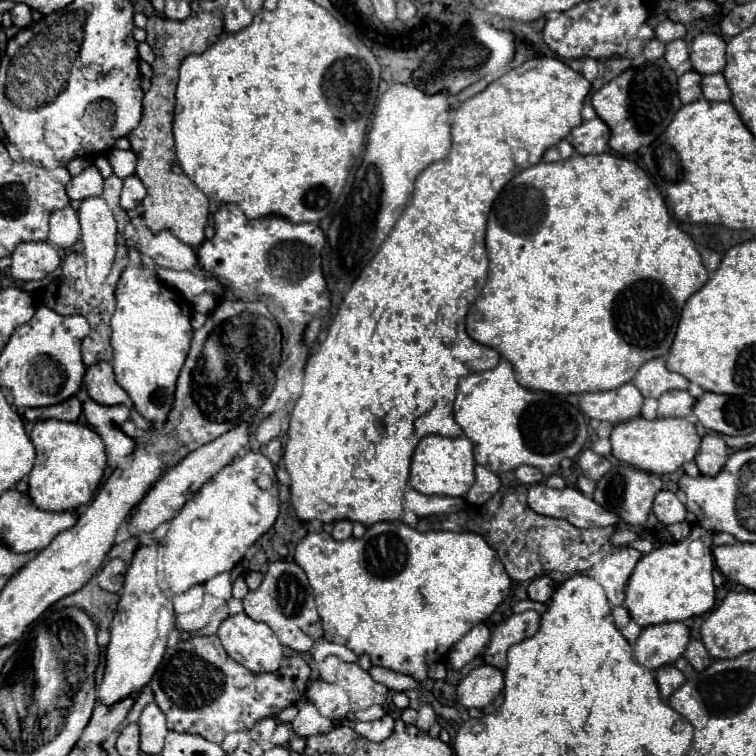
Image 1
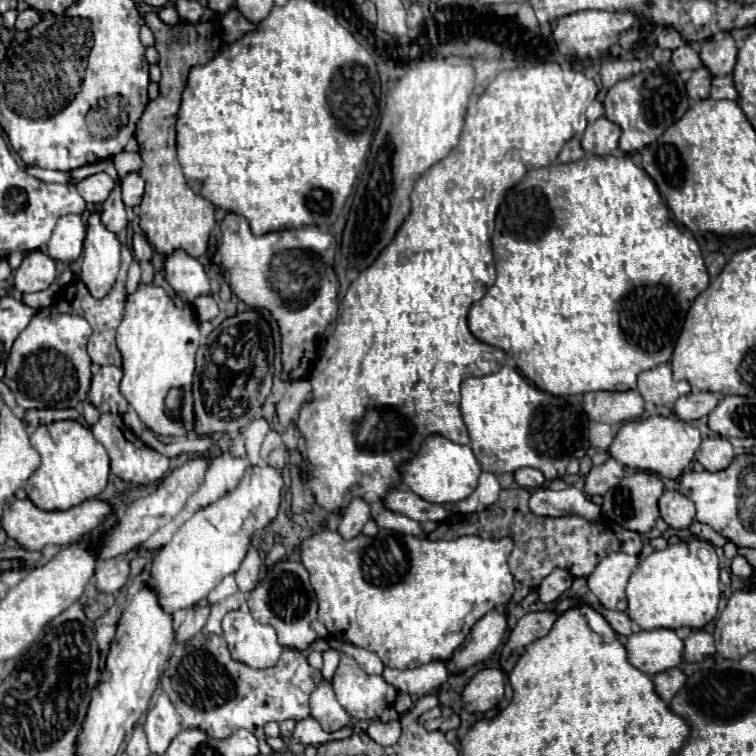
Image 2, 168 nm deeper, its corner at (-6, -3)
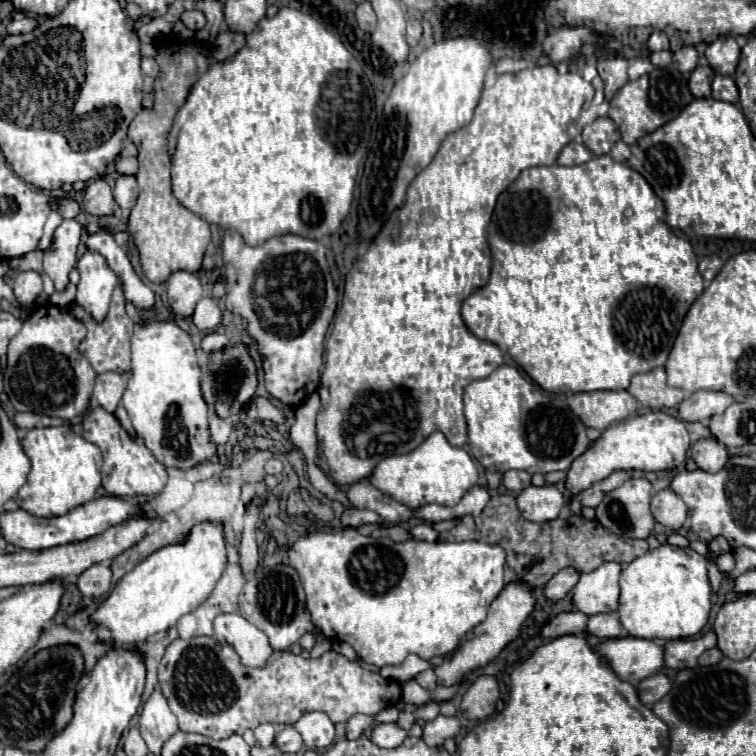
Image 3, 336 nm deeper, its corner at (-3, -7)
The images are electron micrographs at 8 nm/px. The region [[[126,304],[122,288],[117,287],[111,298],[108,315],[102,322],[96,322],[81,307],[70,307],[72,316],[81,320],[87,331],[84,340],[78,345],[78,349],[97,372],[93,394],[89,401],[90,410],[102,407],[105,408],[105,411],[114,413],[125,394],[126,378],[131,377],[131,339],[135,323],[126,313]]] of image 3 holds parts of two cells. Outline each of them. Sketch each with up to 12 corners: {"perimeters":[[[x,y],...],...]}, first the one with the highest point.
{"perimeters":[[[122,288],[96,322],[70,307],[87,331],[78,349],[97,375],[131,377],[135,323]],[[117,372],[96,375],[89,409],[114,413],[125,394]]]}

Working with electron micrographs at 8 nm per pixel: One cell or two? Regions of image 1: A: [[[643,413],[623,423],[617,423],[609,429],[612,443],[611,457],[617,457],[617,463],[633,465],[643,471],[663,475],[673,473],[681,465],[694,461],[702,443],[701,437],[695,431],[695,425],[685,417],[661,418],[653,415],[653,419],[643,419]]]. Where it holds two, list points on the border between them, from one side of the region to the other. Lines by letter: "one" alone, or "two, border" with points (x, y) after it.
A: one

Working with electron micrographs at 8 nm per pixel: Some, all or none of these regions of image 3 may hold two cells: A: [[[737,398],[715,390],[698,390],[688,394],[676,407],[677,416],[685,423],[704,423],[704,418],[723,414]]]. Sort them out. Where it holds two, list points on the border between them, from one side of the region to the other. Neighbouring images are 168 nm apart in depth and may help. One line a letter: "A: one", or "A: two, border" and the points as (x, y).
A: one

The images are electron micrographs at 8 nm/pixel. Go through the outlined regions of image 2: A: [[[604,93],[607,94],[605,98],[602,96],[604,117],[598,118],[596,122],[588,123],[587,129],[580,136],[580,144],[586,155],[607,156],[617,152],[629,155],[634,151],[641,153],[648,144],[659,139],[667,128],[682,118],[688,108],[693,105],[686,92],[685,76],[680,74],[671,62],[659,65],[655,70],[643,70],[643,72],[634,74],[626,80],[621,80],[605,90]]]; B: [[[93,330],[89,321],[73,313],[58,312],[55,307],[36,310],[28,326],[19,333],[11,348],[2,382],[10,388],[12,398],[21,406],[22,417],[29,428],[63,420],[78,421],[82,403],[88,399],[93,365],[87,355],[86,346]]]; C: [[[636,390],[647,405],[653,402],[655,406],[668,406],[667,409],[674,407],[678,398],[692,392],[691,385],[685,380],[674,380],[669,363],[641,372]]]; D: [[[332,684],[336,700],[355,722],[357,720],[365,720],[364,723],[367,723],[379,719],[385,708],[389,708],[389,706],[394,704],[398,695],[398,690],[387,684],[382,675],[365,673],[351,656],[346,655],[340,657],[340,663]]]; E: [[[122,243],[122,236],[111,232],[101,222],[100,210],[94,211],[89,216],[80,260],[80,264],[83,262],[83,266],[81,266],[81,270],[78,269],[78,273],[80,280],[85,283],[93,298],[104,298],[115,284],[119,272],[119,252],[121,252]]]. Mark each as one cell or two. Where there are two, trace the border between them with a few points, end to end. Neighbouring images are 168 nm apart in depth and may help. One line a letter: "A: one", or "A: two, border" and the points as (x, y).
A: two, border (603, 117), (613, 121), (621, 130), (617, 146), (619, 151)
B: two, border (78, 409), (72, 407), (32, 408), (23, 411)
C: one
D: one
E: one

